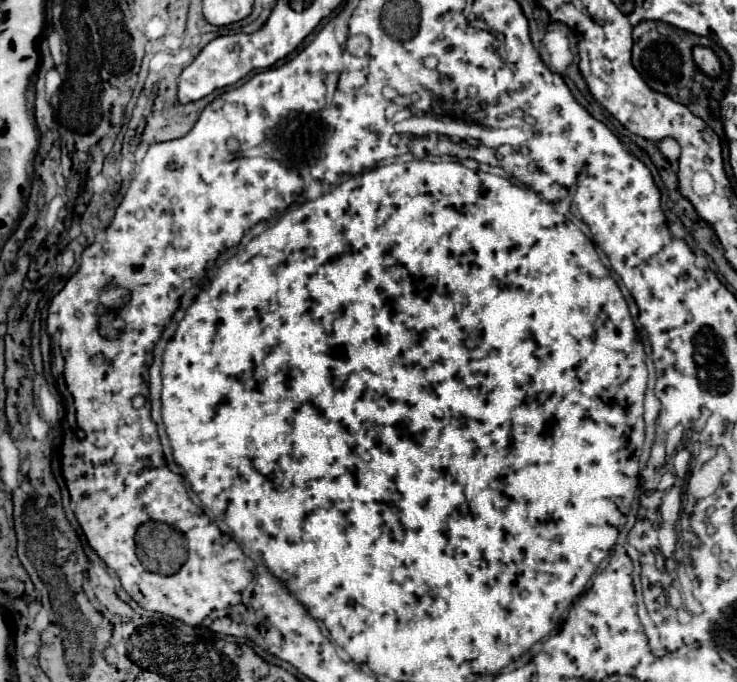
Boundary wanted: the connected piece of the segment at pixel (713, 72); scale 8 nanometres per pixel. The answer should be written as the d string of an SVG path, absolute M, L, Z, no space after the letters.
M696 47L694 49L694 61L708 77L716 77L720 73L720 61L708 47Z

